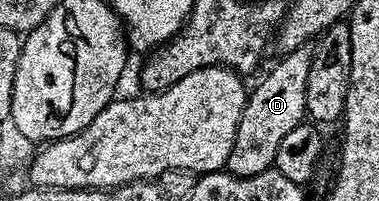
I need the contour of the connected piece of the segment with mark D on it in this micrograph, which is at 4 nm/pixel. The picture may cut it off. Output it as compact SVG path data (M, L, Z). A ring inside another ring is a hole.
M306 45L283 55L279 59L281 62L256 87L251 87L248 103L244 105L242 120L238 124L238 136L234 136L234 148L230 148L227 173L245 178L273 169L278 144L282 144L283 138L299 122L305 121L306 80L310 80L312 52L313 47Z

